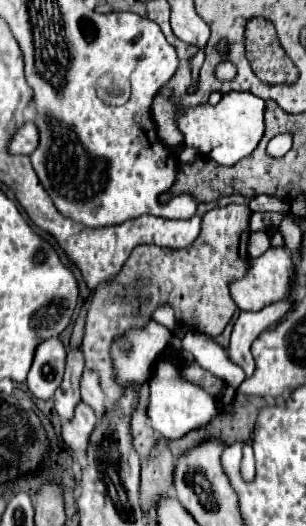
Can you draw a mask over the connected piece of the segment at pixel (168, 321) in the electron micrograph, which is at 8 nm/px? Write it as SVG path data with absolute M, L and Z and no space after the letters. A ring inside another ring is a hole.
M169 304L157 306L157 310L153 312L153 320L159 322L159 324L163 324L163 326L169 328L169 330L173 330L173 328L177 326L177 320L175 320L175 316L173 316L173 308L171 308Z

